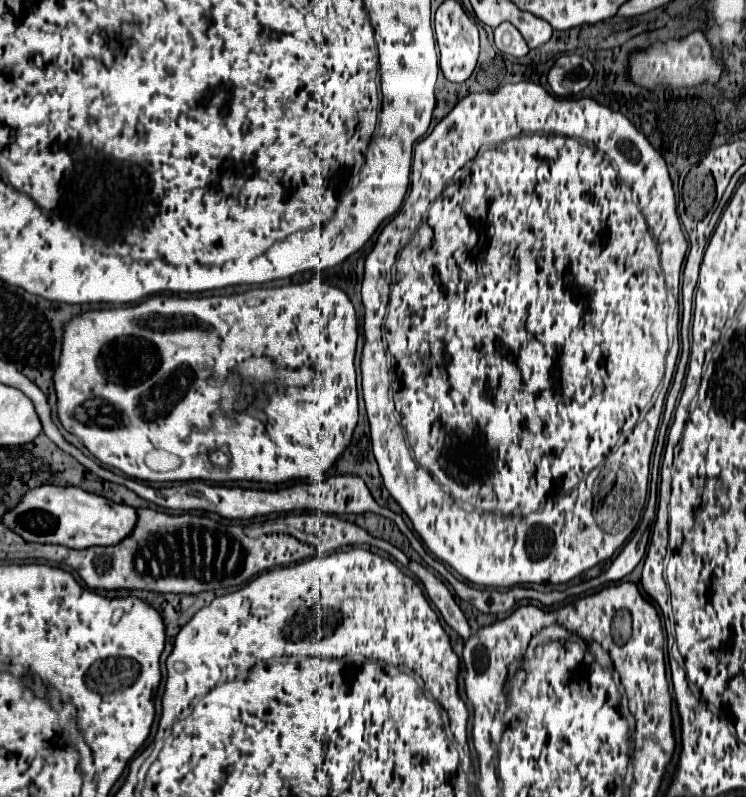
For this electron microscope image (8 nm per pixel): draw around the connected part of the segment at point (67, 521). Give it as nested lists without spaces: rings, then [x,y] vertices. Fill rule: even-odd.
[[[47,484],[27,492],[27,496],[3,516],[3,522],[27,542],[61,544],[67,548],[115,546],[133,532],[137,510],[125,504],[111,504],[111,500],[91,496],[79,488],[51,488],[51,484]]]

